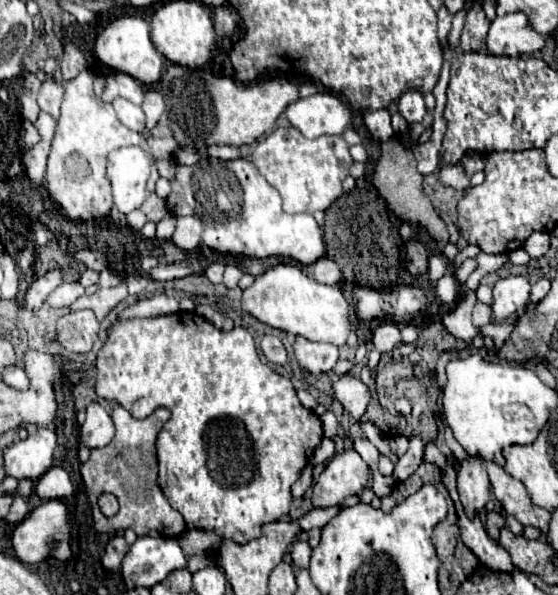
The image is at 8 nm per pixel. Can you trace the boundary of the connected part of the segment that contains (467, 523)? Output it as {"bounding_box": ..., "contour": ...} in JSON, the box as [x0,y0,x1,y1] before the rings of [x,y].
{"bounding_box":[457,501,513,571],"contour":[[[457,501],[457,513],[459,513],[461,539],[477,555],[477,559],[493,571],[511,571],[513,563],[509,553],[487,535],[483,523],[479,519],[467,519],[459,501]]]}

